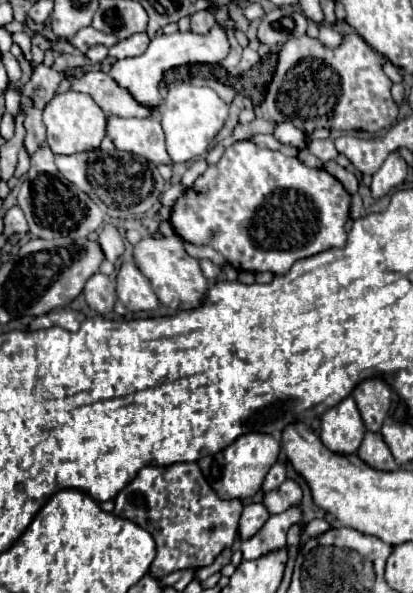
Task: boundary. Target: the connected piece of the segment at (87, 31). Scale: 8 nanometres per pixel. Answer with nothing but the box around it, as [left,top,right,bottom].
[69,26,117,52]

